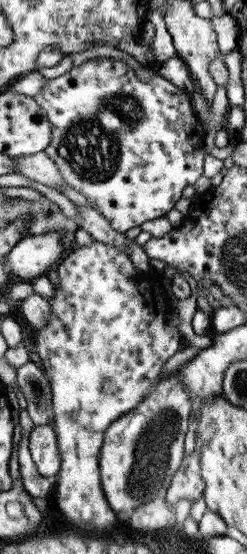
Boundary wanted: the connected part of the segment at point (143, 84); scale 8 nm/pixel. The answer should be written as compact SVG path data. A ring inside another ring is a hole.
M95 57L91 60L88 60L78 67L69 66L68 73L56 77L56 79L46 79L42 90L40 90L33 98L36 100L36 103L43 109L45 112L48 121L51 123L51 142L50 145L44 150L44 153L58 166L60 169L60 175L62 179L70 185L70 188L75 189L78 194L84 195L84 197L90 199L91 203L94 203L96 209L108 220L110 227L118 233L122 233L126 237L126 242L124 245L130 249L130 257L132 262L135 264L135 267L141 269L141 271L148 271L150 269L150 259L151 257L146 253L144 247L138 245L134 238L130 239L126 236L126 231L132 229L132 227L138 227L142 223L147 221L152 221L153 219L165 216L170 209L174 209L174 205L180 201L182 197L182 191L188 185L194 185L198 178L204 173L204 157L207 156L207 153L204 152L204 137L206 137L206 126L202 125L198 114L194 112L192 108L192 100L190 99L190 93L186 90L178 88L176 85L172 84L168 79L164 78L159 73L159 64L157 61L147 68L152 73L148 81L138 79L134 69L128 67L123 61L113 61L111 58ZM124 99L132 99L134 107L138 107L140 103L140 109L138 109L138 115L136 115L136 121L128 119L126 113L120 109L120 104L124 102Z

